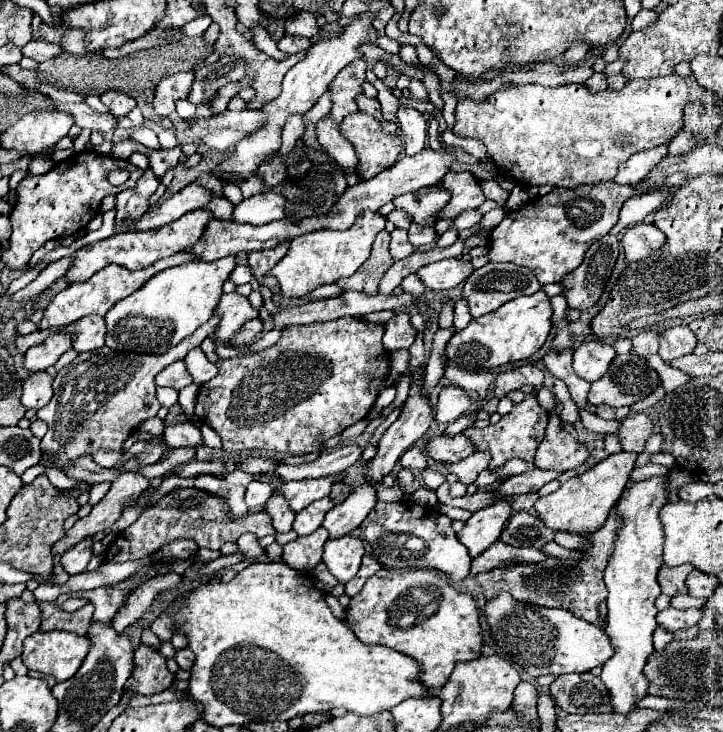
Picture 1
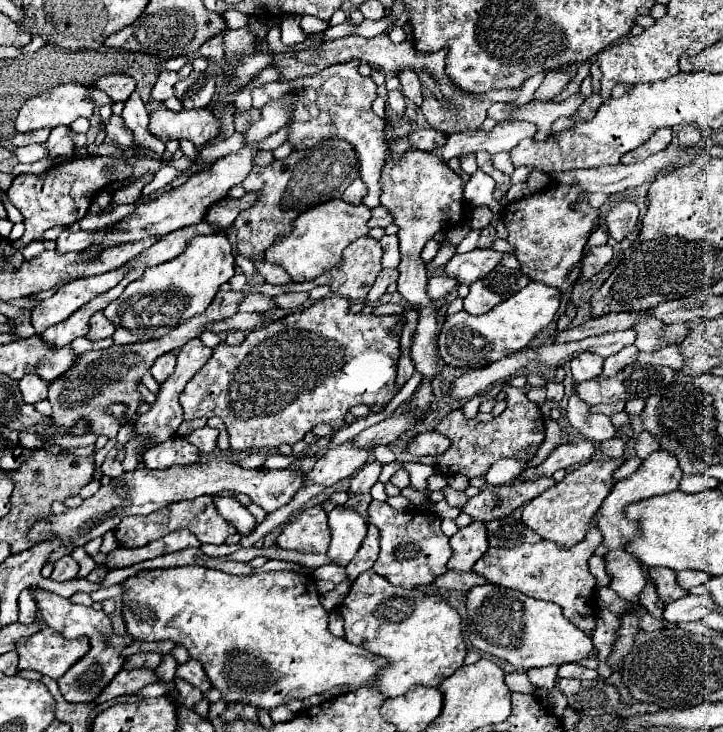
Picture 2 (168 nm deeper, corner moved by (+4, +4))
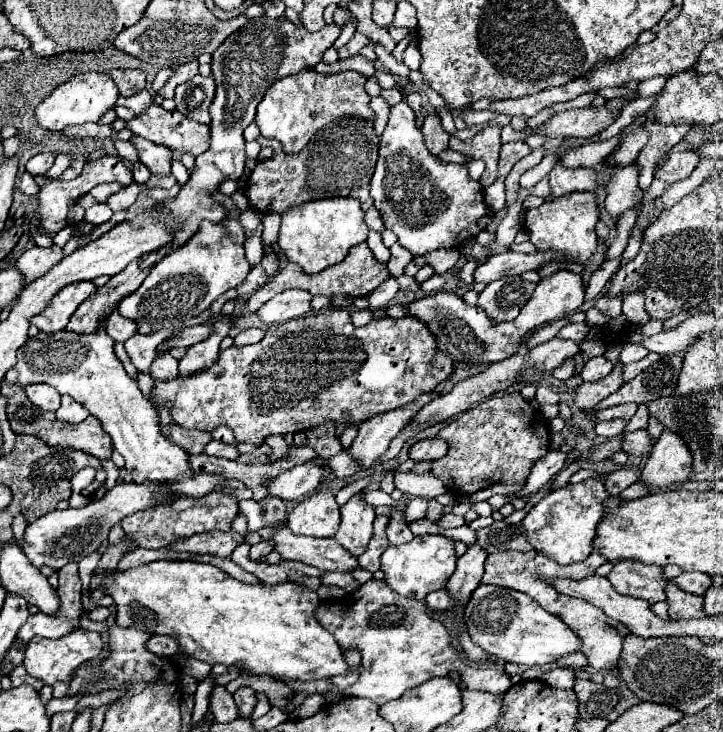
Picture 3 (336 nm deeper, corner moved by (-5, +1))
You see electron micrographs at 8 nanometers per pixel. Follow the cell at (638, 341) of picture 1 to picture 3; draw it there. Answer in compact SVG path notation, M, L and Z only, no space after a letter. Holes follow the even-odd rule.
M621 362L615 364L615 370L597 380L597 382L583 382L579 388L575 388L575 406L581 410L581 412L593 412L595 406L607 398L609 394L613 394L615 390L621 388L623 384L623 378L621 378Z

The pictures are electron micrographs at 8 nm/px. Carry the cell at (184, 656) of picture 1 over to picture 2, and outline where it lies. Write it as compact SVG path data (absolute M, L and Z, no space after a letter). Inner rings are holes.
M190 659L190 661L182 663L182 665L178 665L176 675L186 679L188 683L192 683L194 687L198 687L202 693L210 689L210 683L206 683L206 673L202 671L202 665L196 659Z

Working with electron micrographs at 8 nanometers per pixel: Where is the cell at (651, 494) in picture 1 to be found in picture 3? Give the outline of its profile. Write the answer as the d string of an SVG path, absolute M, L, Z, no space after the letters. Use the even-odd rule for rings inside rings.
M665 428L645 462L641 482L661 492L669 490L673 484L689 480L691 462L693 456L685 440Z

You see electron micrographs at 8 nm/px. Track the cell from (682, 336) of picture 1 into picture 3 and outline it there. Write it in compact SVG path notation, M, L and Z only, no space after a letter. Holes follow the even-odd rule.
M629 292L623 294L623 316L633 324L633 326L643 326L649 322L649 314L643 308L645 296L643 292Z

